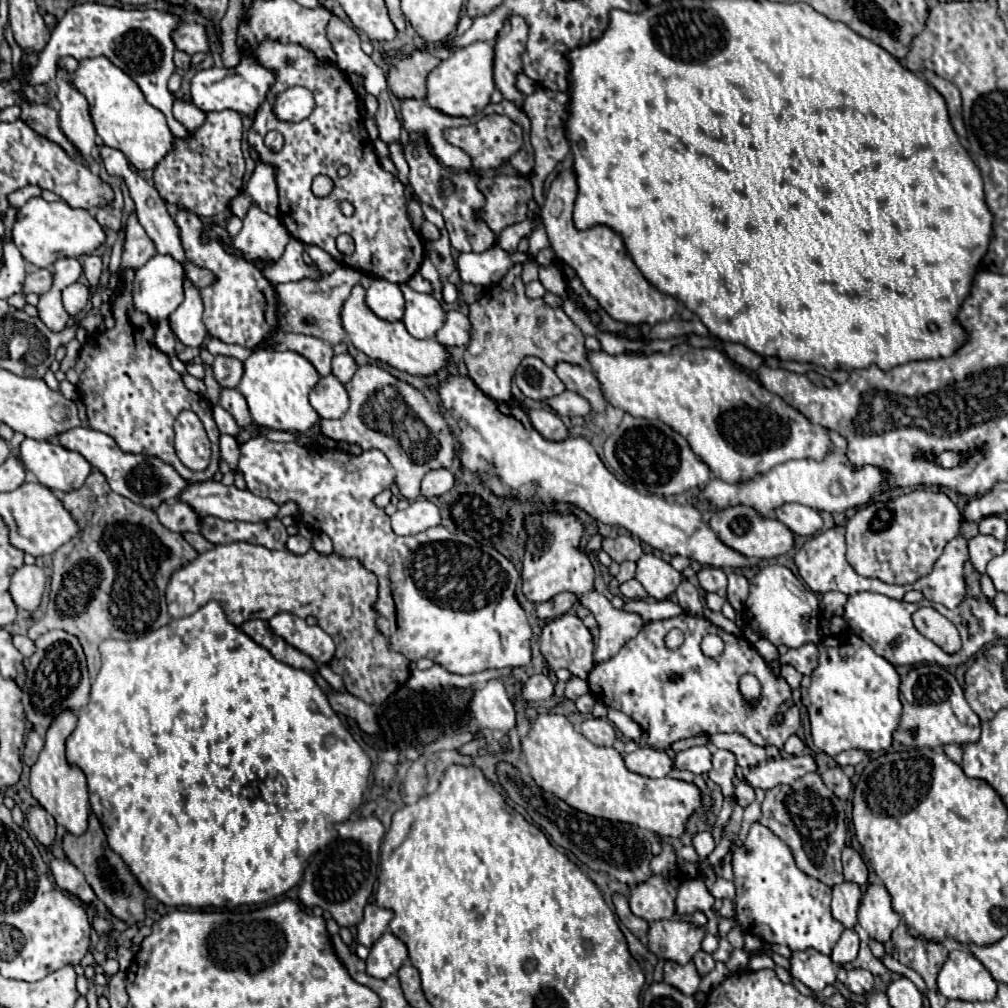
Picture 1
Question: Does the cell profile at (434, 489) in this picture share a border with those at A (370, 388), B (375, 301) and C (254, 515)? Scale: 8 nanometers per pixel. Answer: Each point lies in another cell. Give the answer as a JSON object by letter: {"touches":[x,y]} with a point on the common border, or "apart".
{"A":{"touches":[427,473]},"B":"apart","C":"apart"}

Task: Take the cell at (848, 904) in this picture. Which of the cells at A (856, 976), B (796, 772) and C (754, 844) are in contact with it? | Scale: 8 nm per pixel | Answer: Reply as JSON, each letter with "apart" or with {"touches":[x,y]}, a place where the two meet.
{"A":"apart","B":"apart","C":{"touches":[832,914]}}

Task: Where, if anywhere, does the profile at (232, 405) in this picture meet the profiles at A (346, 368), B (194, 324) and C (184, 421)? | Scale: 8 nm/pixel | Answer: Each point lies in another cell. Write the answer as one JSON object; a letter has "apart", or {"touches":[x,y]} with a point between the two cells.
{"A":"apart","B":"apart","C":"apart"}

